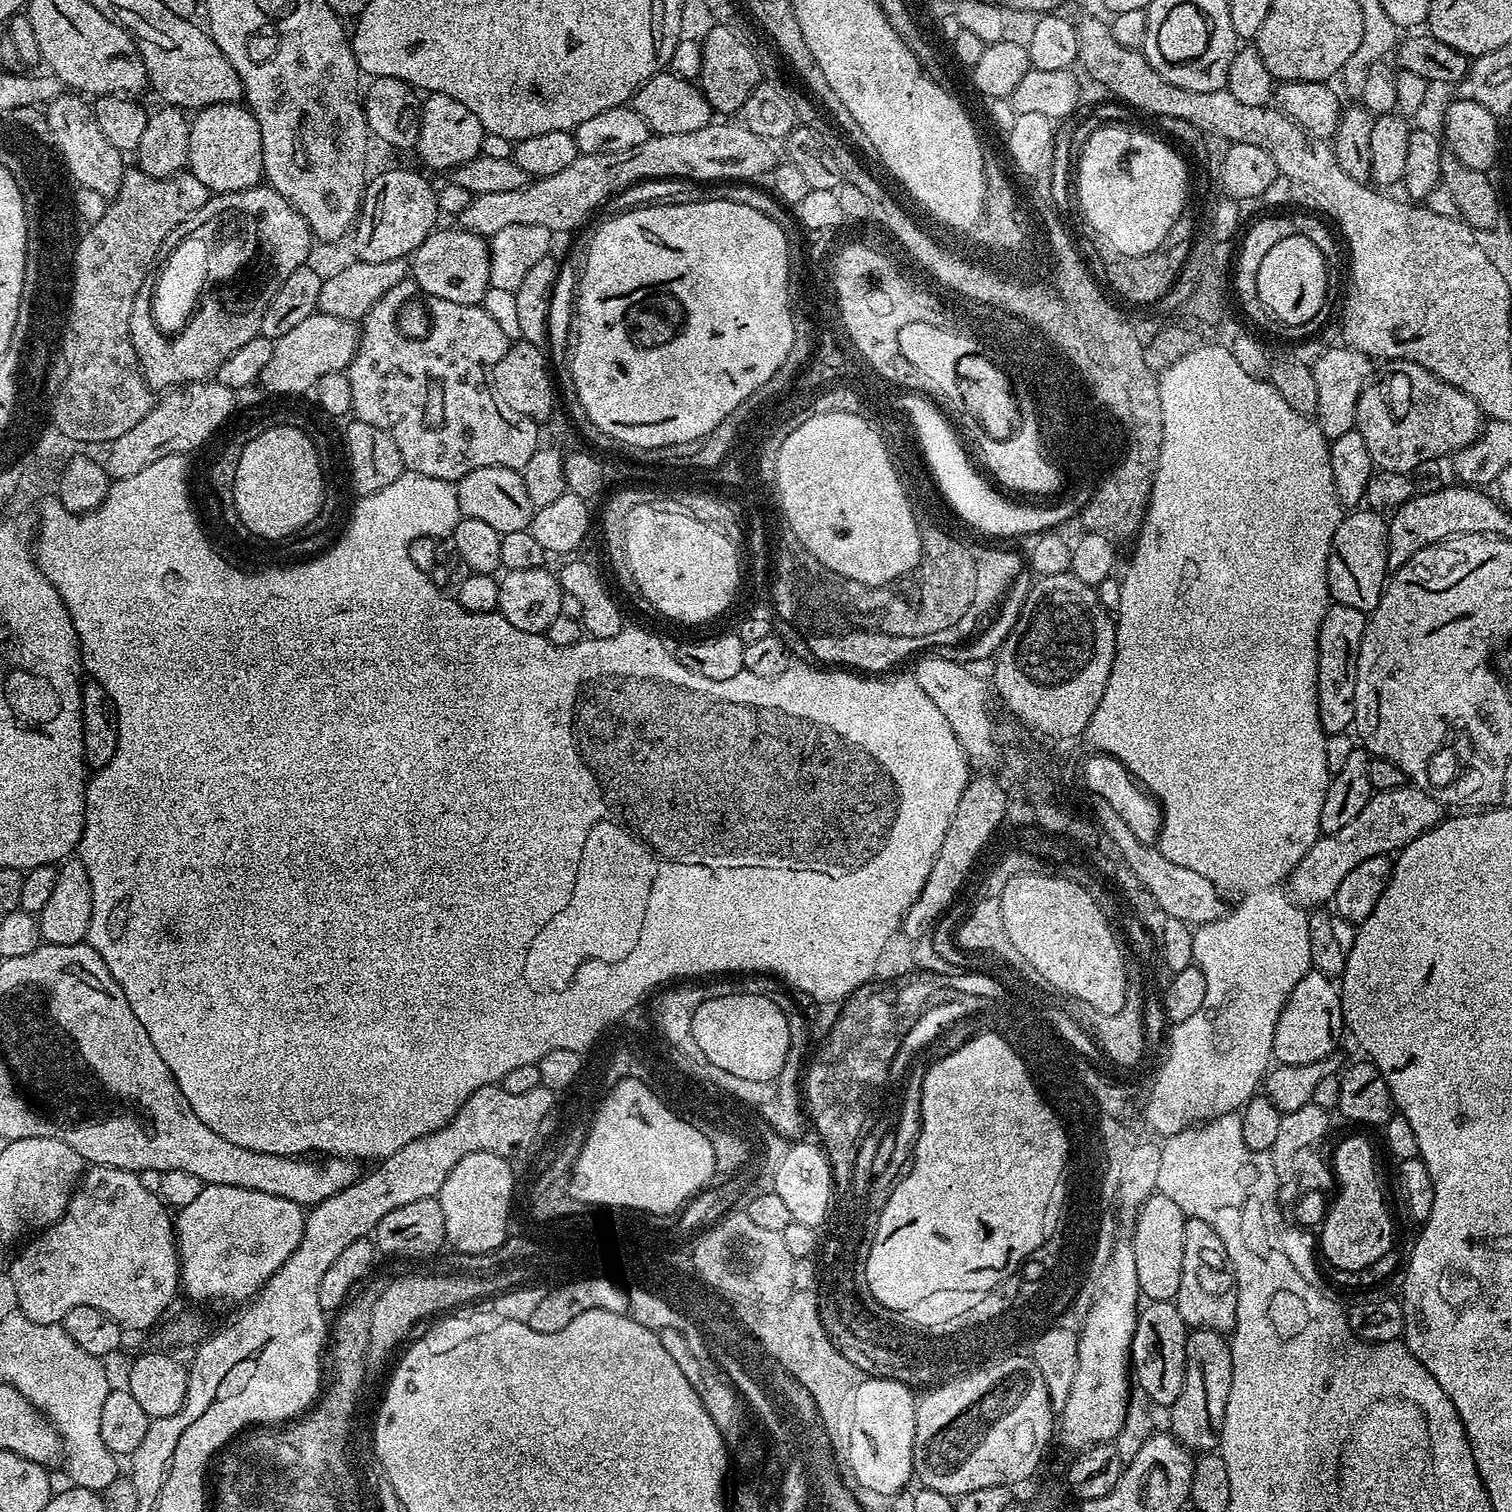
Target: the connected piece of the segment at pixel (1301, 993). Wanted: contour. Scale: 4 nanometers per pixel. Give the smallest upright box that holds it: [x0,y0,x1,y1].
[1272,970,1345,1065]

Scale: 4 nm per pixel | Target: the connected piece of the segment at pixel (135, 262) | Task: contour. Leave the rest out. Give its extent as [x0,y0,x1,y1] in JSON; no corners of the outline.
[56,166,210,445]

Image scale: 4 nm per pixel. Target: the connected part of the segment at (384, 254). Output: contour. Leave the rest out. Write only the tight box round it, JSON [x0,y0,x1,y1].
[354,168,441,262]

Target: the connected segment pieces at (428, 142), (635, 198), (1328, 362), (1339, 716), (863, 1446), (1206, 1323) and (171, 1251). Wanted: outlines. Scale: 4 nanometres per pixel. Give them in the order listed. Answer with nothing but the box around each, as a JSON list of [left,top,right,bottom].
[[415,92,486,173],[614,180,806,256],[1311,346,1373,442],[1318,602,1366,736],[850,1378,918,1498],[1174,1218,1236,1334],[12,1164,181,1332]]

